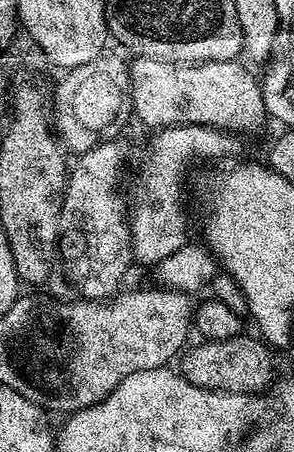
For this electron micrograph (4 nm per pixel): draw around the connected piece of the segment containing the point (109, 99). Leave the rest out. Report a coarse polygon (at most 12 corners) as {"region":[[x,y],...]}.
{"region":[[103,55],[61,74],[52,128],[71,154],[121,138],[130,66]]}

